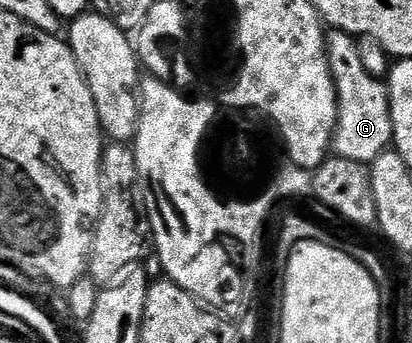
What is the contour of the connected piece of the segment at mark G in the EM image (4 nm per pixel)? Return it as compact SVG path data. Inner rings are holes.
M326 31L325 53L329 55L329 69L337 87L337 128L333 132L332 151L351 162L368 166L393 144L388 87L367 74L367 66L363 66L363 58L359 58L357 40L347 33Z

